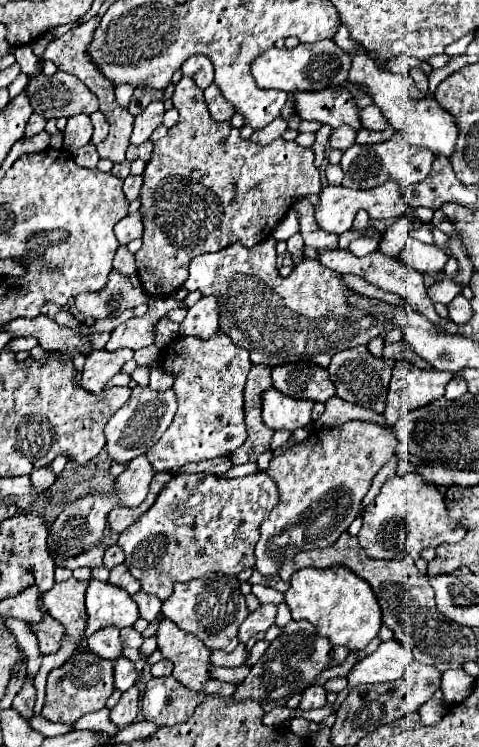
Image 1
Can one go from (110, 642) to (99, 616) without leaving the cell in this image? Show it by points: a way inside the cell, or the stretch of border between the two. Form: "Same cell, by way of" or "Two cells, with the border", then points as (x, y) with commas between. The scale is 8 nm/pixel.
Two cells, with the border (86, 639), (91, 638), (91, 636), (95, 635), (97, 632), (100, 632), (101, 630), (104, 630), (105, 628), (111, 626), (117, 627), (120, 630)

